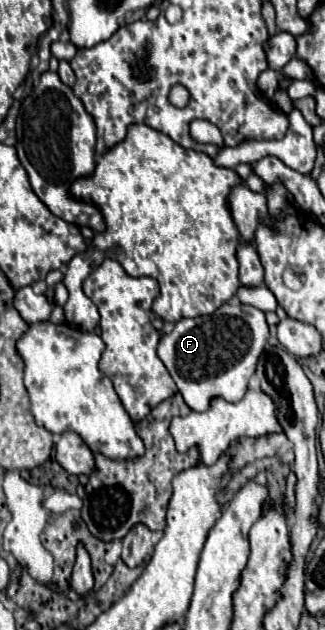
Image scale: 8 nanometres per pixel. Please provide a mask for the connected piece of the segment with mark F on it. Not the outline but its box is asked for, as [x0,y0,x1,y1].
[157,303,269,411]

